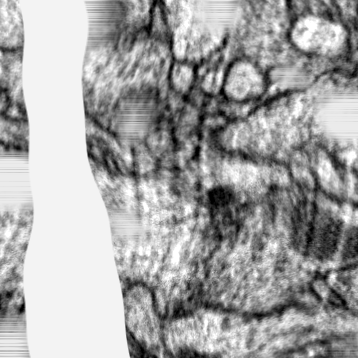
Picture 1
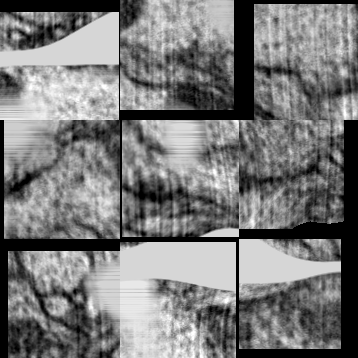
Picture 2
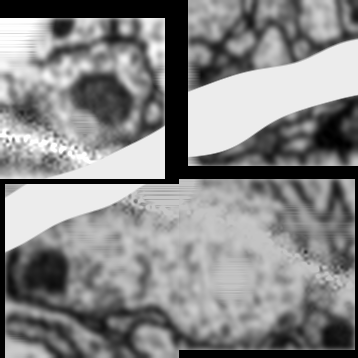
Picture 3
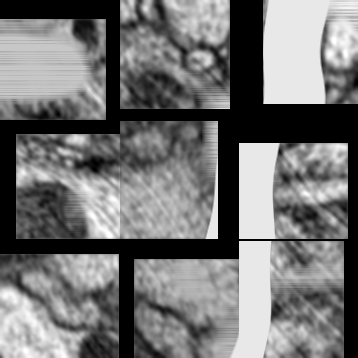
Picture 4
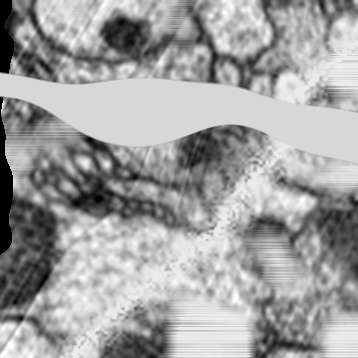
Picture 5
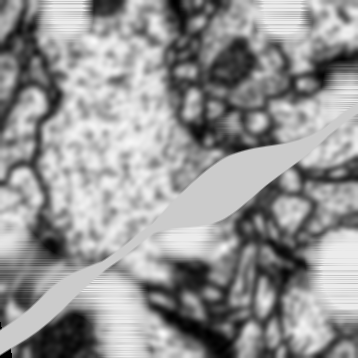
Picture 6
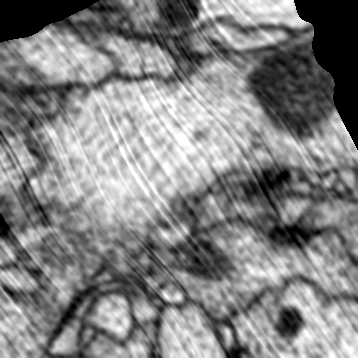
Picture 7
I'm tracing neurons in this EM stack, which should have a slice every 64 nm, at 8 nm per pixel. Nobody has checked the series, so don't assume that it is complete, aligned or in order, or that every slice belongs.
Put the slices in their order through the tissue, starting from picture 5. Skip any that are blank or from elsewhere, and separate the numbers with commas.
5, 1, 2, 4, 7, 6, 3

